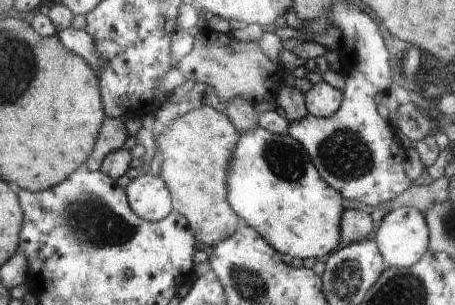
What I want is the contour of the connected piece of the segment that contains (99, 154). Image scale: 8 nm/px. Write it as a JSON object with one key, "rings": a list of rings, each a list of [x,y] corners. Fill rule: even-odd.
{"rings":[[[105,118],[105,122],[102,123],[101,136],[93,148],[93,154],[84,164],[84,168],[88,168],[91,171],[100,171],[104,158],[122,147],[127,137],[128,134],[123,118]]]}

